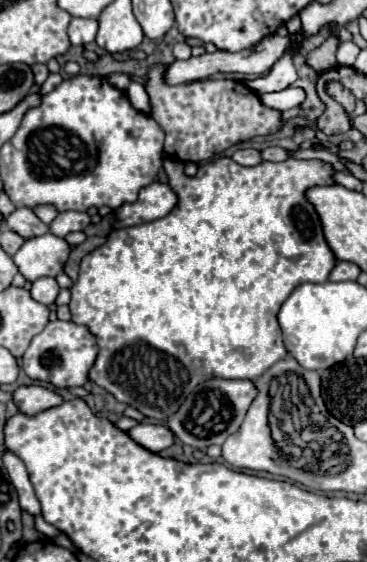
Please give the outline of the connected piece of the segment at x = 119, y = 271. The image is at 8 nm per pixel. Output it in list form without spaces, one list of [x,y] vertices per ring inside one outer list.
[[[174,158],[164,160],[164,170],[168,174],[168,184],[174,186],[174,192],[178,194],[178,204],[174,210],[154,222],[114,230],[104,246],[98,246],[90,254],[86,254],[80,262],[80,272],[76,284],[72,284],[72,300],[70,300],[70,312],[72,322],[86,326],[90,332],[94,332],[98,342],[98,356],[94,366],[88,372],[88,378],[108,390],[118,402],[124,402],[128,406],[134,406],[144,416],[154,418],[158,422],[164,422],[166,416],[174,414],[178,406],[184,402],[184,398],[206,378],[226,378],[226,380],[254,380],[264,370],[268,370],[274,362],[282,360],[286,356],[286,348],[282,344],[280,328],[276,322],[276,314],[282,306],[282,302],[288,298],[288,294],[302,282],[326,282],[328,274],[336,266],[336,258],[324,238],[320,216],[316,214],[314,206],[308,202],[306,192],[312,186],[330,186],[334,182],[334,166],[324,160],[294,160],[288,158],[284,162],[260,162],[258,166],[246,168],[236,164],[232,158],[216,158],[204,166],[198,168],[196,176],[186,176],[182,172],[182,162]]]

